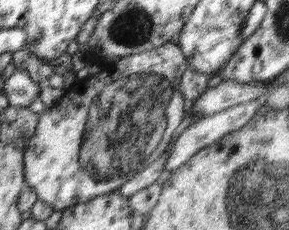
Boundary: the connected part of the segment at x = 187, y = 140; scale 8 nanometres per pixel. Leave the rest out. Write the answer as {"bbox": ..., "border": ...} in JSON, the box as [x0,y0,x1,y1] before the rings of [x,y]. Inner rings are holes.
{"bbox":[165,100,262,171],"border":[[[261,100],[247,101],[211,116],[200,118],[179,135],[172,146],[165,168],[170,171],[175,170],[199,149],[213,144],[213,141],[225,134],[237,132],[250,121],[250,118],[262,105]]]}

